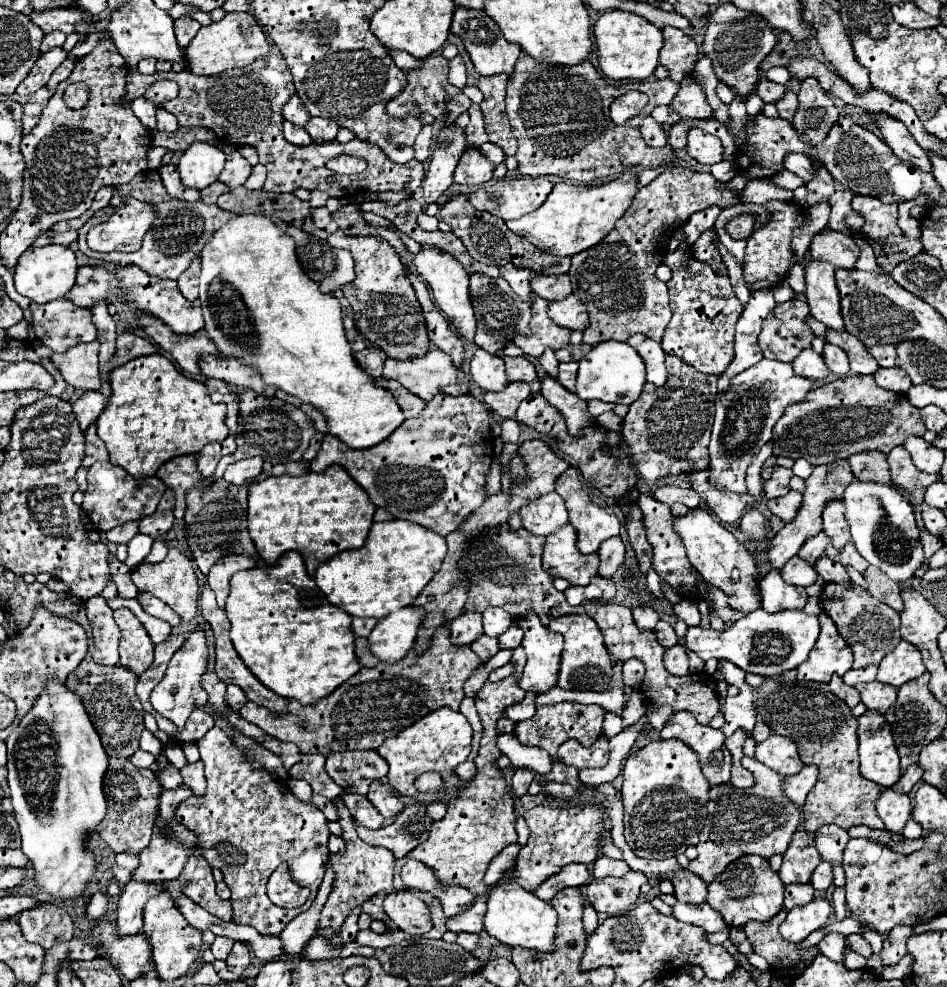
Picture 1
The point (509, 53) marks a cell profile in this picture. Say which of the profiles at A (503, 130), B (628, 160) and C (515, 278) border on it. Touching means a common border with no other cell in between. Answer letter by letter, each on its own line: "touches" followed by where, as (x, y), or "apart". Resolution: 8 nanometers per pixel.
A: touches (496, 74)
B: touches (515, 62)
C: apart

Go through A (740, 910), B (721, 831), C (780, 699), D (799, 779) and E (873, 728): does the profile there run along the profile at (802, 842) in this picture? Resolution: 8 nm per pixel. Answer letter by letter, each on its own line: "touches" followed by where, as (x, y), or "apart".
A: touches (780, 878)
B: touches (790, 842)
C: touches (806, 831)
D: apart
E: apart

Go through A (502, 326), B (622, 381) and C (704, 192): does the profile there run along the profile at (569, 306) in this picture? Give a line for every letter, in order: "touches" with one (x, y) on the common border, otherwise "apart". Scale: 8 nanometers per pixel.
A: apart
B: apart
C: touches (586, 309)

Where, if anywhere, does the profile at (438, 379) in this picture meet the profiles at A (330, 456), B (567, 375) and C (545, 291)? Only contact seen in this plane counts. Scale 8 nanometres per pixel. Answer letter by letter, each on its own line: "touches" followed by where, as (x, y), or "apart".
A: touches (447, 394)
B: apart
C: apart

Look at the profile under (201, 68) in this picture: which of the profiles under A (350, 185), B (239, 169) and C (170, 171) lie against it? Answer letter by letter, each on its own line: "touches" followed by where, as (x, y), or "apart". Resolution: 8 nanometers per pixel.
A: touches (226, 70)
B: apart
C: apart

